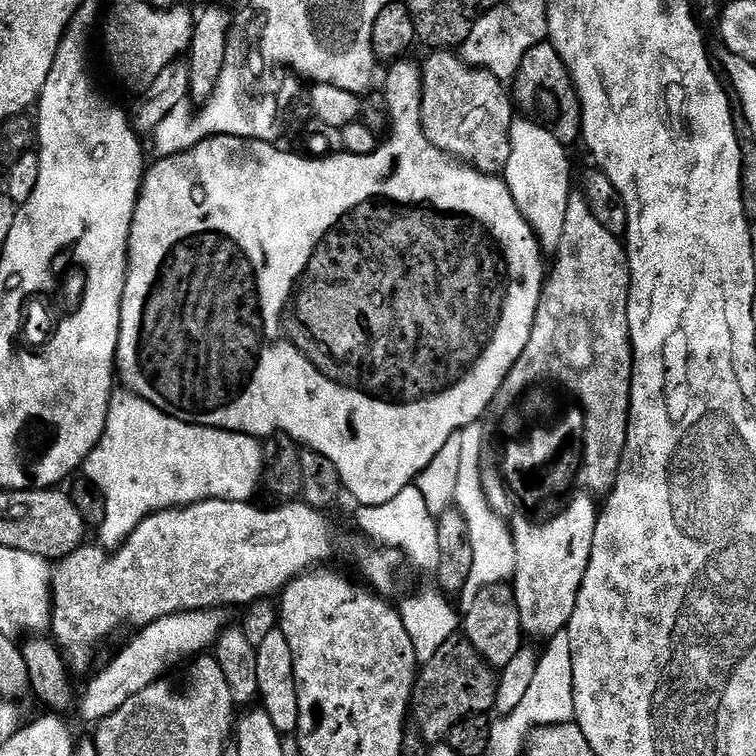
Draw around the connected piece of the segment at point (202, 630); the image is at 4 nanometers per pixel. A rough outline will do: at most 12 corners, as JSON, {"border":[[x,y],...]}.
{"border":[[215,608],[153,624],[89,682],[81,714],[102,721],[179,660],[211,649]]}

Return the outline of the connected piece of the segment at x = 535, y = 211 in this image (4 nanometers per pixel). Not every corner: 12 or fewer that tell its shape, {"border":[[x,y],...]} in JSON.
{"border":[[513,119],[503,170],[541,249],[555,253],[574,195],[569,149]]}

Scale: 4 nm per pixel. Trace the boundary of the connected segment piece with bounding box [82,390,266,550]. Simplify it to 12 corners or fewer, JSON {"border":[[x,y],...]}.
{"border":[[117,391],[83,475],[115,550],[153,512],[253,499],[255,436]]}

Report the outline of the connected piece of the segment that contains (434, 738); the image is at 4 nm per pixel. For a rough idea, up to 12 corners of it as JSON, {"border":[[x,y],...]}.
{"border":[[469,640],[423,661],[410,716],[429,745],[495,709],[498,676]]}

